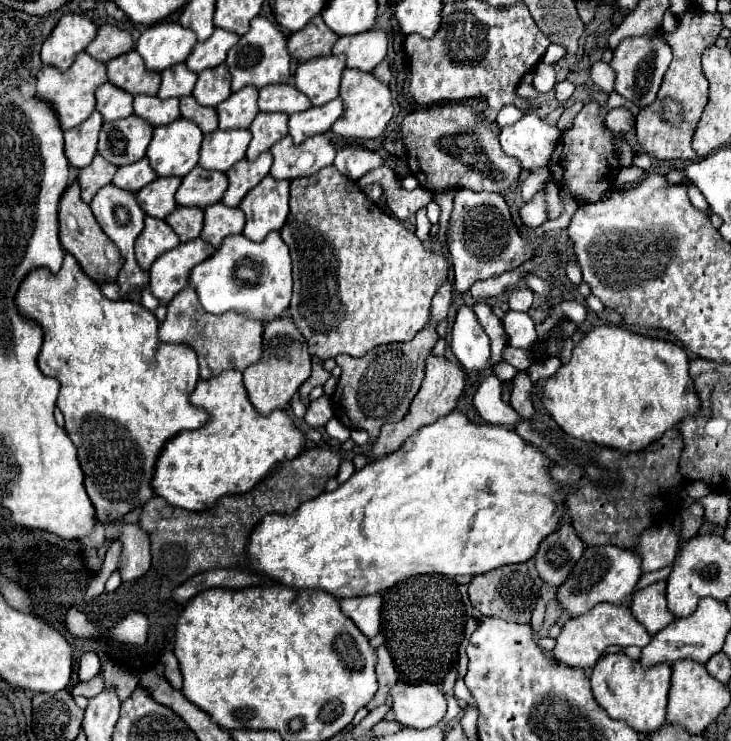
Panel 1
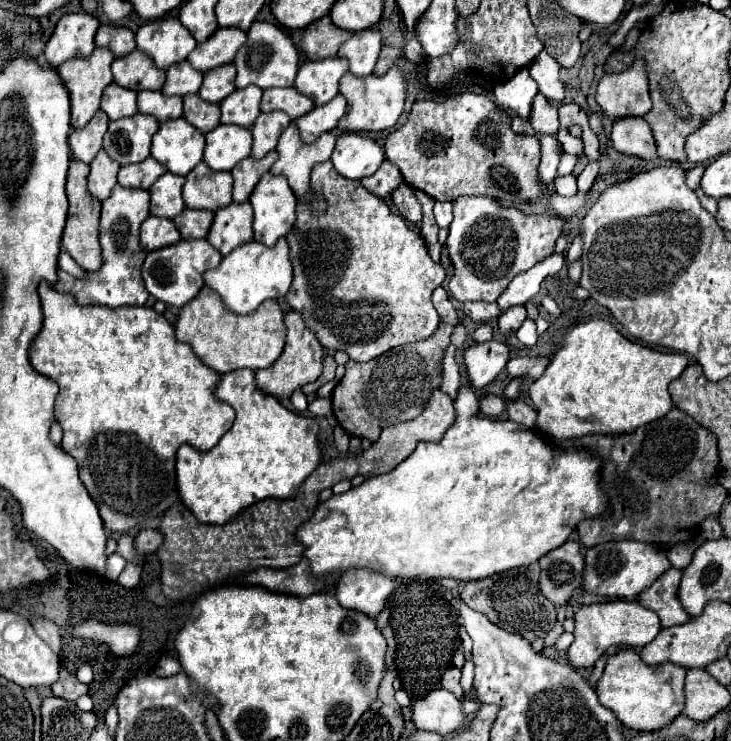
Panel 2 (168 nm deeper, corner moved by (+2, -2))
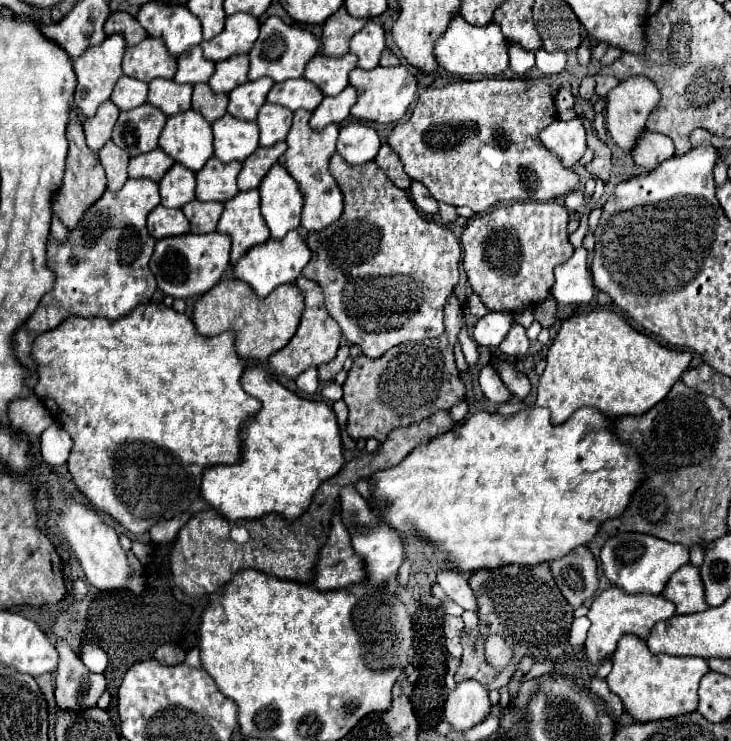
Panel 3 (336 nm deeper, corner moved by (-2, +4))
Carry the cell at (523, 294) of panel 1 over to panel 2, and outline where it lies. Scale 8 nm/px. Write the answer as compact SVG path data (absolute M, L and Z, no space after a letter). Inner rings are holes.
M514 306L510 310L506 310L500 318L498 318L498 328L502 336L510 336L516 332L516 328L520 328L520 324L526 320L526 310L522 306Z

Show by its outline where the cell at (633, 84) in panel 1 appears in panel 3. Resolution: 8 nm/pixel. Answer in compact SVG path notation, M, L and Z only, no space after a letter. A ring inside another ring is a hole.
M630 76L622 80L616 88L608 92L608 106L606 106L606 128L612 136L612 140L624 150L630 152L632 144L640 136L640 132L646 128L646 118L650 110L654 110L660 102L658 88L644 76Z

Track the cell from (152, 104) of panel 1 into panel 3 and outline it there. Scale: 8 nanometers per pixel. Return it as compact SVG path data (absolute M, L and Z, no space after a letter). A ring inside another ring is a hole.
M156 78L148 84L148 102L164 110L166 116L174 116L178 112L188 110L190 96L192 96L190 84L176 84L174 80L164 78Z

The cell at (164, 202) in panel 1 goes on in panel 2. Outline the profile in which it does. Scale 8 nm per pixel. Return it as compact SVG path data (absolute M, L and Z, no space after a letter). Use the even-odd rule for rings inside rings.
M166 172L164 176L160 176L160 180L156 180L156 184L152 184L152 188L148 190L152 196L150 212L160 218L178 216L186 208L182 200L184 182L186 182L184 176L176 176L172 172Z

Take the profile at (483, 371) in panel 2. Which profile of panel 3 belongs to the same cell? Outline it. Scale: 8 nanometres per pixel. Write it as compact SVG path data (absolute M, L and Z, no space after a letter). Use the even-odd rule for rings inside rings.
M492 364L482 366L478 382L480 382L480 388L482 388L484 396L486 396L490 402L498 402L498 404L500 404L500 402L506 402L506 400L510 398L508 388L506 388L504 382L500 380L500 376L498 376L498 372L496 372L496 368L494 368Z

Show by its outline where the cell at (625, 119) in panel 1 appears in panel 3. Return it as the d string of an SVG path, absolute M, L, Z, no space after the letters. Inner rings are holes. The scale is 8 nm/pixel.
M644 130L644 134L636 140L636 146L632 146L632 160L646 170L654 170L658 164L672 156L674 156L672 140L652 130Z

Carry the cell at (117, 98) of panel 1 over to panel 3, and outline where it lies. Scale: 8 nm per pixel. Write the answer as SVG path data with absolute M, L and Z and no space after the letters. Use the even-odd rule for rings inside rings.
M122 76L116 82L110 100L120 110L132 110L132 108L138 108L146 102L146 94L148 94L148 84L144 84L142 80L130 78L130 76Z

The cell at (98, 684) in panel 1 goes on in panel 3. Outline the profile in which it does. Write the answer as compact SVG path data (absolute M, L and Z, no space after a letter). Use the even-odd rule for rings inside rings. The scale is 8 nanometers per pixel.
M64 638L56 640L60 664L56 668L56 702L60 708L84 710L96 706L96 700L106 690L106 678L86 670L76 652Z

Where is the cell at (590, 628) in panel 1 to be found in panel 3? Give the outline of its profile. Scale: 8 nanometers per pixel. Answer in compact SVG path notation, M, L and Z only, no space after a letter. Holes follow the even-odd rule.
M610 586L608 590L604 590L600 596L594 598L594 602L590 604L588 610L588 620L592 622L590 630L588 630L588 638L586 638L586 658L592 664L600 664L602 660L610 658L616 650L618 640L624 634L634 634L642 640L646 640L650 636L650 630L656 622L660 620L668 620L674 616L674 604L664 600L664 596L654 596L654 594L626 594L624 590Z

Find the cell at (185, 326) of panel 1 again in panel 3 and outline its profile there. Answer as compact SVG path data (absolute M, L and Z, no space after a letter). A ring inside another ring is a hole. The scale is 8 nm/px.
M220 280L212 290L202 294L192 310L192 322L200 336L218 336L222 332L232 332L236 336L236 352L244 360L266 360L280 348L284 348L294 336L300 314L304 308L304 298L294 284L278 286L268 298L256 298L252 290L238 280Z

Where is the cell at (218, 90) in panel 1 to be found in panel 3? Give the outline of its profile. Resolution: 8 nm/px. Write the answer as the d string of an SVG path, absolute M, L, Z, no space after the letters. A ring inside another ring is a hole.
M246 54L232 56L232 58L216 64L216 72L208 80L208 84L214 92L228 94L230 90L234 90L236 86L240 86L248 80L246 74L248 74L248 56Z

